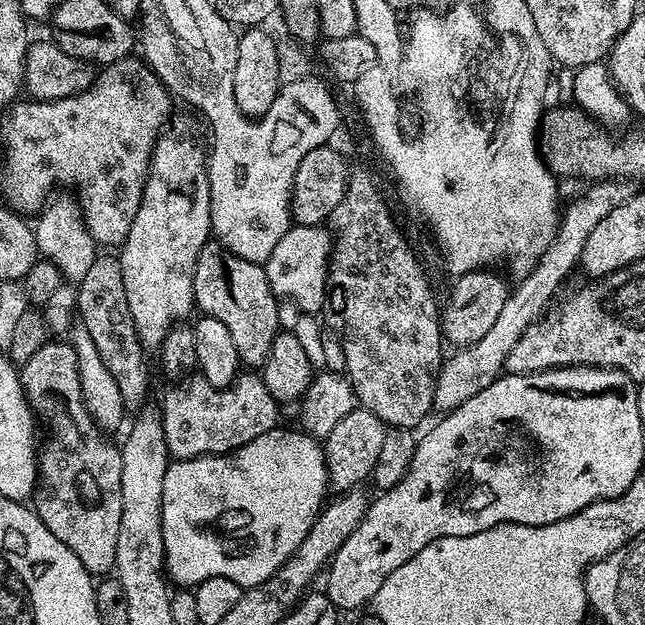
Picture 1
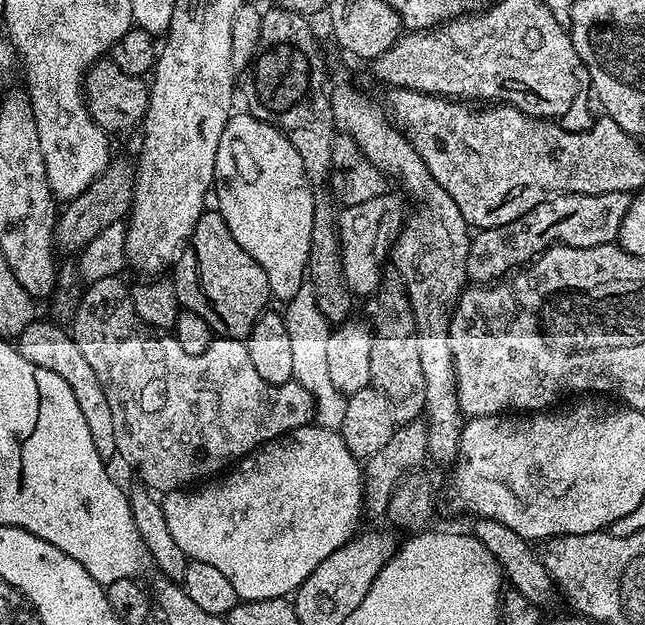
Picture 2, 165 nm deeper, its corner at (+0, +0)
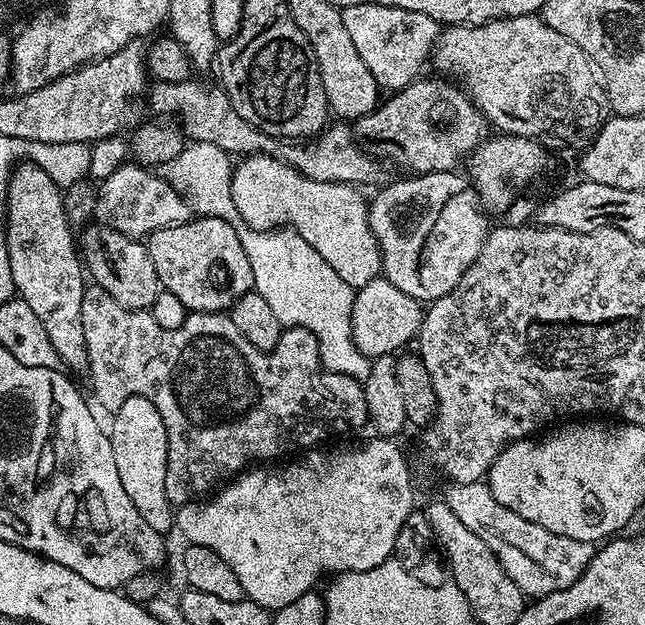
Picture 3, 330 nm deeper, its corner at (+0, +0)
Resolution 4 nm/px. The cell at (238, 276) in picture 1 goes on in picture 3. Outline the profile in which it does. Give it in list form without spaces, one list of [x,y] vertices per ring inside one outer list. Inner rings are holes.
[[[200,214],[186,224],[153,232],[146,243],[161,289],[175,294],[189,312],[227,313],[242,294],[253,291],[250,258],[242,250],[239,231],[229,221]]]

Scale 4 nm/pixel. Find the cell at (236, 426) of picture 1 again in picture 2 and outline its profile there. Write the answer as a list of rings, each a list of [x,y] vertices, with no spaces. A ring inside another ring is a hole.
[[[111,276],[101,280],[93,280],[84,289],[84,297],[80,299],[78,310],[74,318],[70,321],[70,331],[72,340],[82,350],[82,355],[86,357],[86,363],[94,369],[94,375],[98,377],[98,382],[102,382],[102,391],[106,393],[106,403],[110,406],[110,415],[114,417],[114,442],[116,443],[116,456],[124,459],[130,467],[134,468],[141,476],[143,483],[147,485],[153,493],[163,494],[173,492],[175,488],[195,485],[205,478],[215,477],[223,473],[229,466],[255,452],[256,449],[269,444],[271,440],[278,439],[279,436],[286,436],[288,433],[304,428],[307,424],[313,423],[316,416],[316,399],[309,394],[301,384],[289,382],[287,384],[271,384],[264,381],[258,370],[250,363],[248,346],[244,340],[230,340],[227,338],[214,338],[202,354],[186,354],[182,346],[178,346],[175,335],[153,334],[146,322],[138,318],[138,314],[132,305],[132,293],[124,288],[123,279],[120,276]]]

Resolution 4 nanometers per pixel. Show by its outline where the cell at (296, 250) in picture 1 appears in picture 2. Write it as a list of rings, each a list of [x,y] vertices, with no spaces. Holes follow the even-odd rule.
[[[385,194],[378,198],[370,198],[370,202],[358,202],[341,207],[336,221],[340,227],[344,281],[357,297],[367,298],[375,292],[385,275],[386,254],[391,253],[394,237],[402,226],[400,204],[392,194]]]

